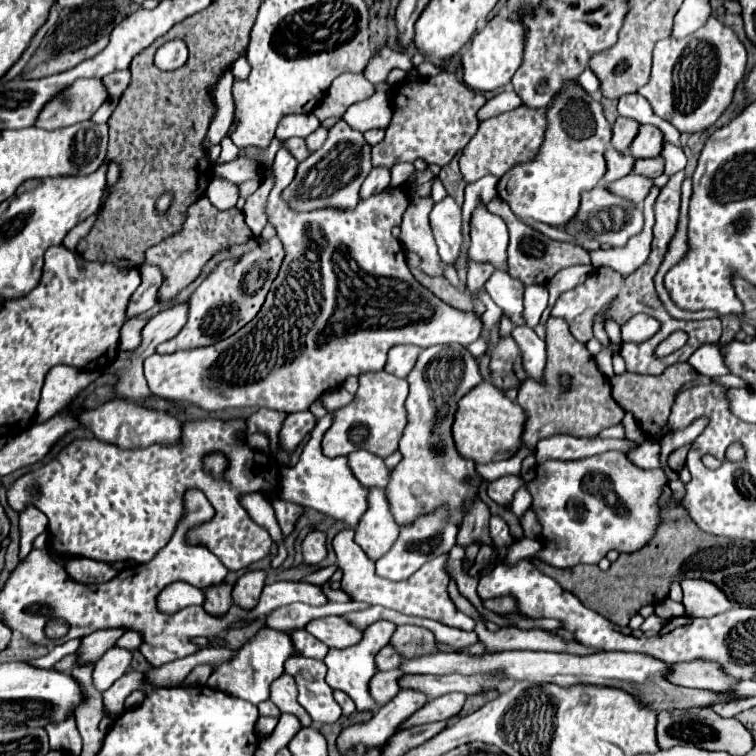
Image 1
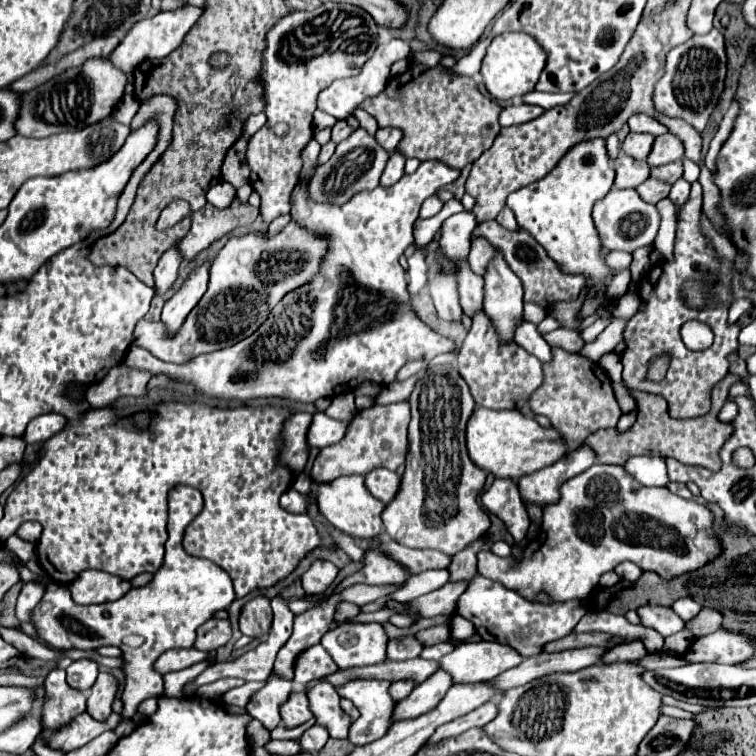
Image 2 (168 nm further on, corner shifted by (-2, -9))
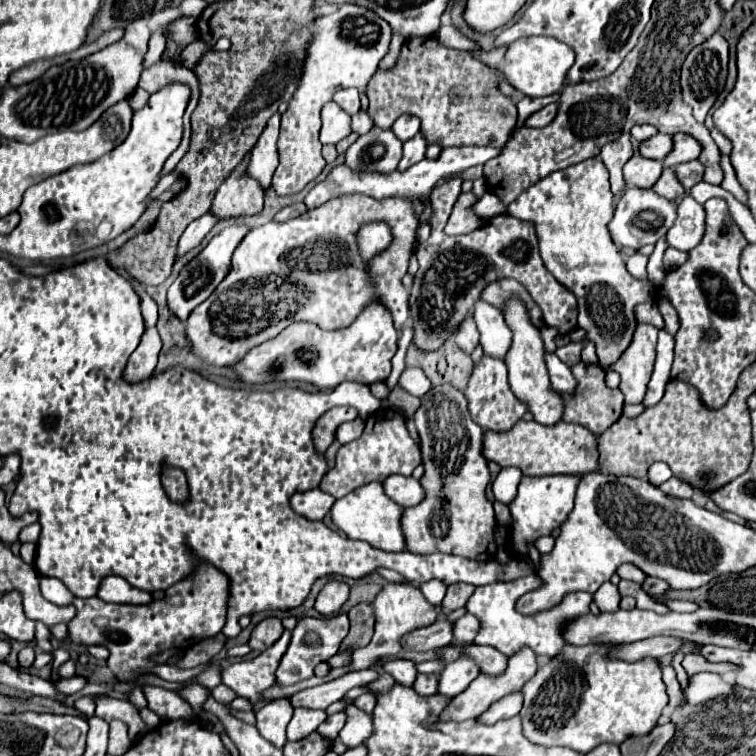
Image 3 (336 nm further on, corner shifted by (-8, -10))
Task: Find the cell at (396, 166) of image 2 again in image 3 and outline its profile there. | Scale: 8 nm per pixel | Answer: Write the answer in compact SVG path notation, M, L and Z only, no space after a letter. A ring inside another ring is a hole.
M415 134L411 140L407 140L403 144L403 158L399 162L399 168L409 168L413 164L417 164L419 160L425 158L425 150L427 150L427 140L423 134Z

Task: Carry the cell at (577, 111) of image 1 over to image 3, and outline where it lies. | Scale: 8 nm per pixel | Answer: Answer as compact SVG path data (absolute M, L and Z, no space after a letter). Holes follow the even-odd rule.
M591 158L549 174L525 190L517 202L511 202L507 214L535 224L543 264L557 282L575 294L579 328L583 328L587 340L595 344L599 364L613 364L631 344L637 328L635 306L653 300L655 286L627 272L625 260L611 240L607 224L613 218L613 194L605 164L599 158Z

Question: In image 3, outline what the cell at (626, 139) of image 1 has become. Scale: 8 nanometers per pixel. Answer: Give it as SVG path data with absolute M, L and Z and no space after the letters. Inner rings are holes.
M655 134L653 138L641 142L639 148L639 152L645 158L653 158L653 160L663 160L671 150L673 150L673 136L669 134Z

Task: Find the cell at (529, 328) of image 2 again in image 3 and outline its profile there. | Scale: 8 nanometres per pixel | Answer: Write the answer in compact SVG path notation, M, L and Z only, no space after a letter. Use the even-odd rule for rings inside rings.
M547 354L545 362L547 362L547 370L549 370L549 376L551 376L553 390L561 392L561 394L575 394L577 382L575 382L569 366L565 366L555 354Z

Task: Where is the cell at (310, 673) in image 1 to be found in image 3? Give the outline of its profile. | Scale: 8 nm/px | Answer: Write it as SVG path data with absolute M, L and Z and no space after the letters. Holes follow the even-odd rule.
M347 706L345 712L349 714L349 718L347 718L347 724L341 730L339 738L345 746L355 748L355 746L363 744L373 734L373 716L365 714L357 706Z

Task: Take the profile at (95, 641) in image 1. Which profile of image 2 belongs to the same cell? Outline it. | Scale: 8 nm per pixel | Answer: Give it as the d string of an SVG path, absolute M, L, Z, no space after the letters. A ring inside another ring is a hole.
M77 659L73 661L69 667L67 667L67 683L75 689L81 689L81 691L87 691L95 679L97 679L97 673L99 673L99 663L93 661L93 659Z

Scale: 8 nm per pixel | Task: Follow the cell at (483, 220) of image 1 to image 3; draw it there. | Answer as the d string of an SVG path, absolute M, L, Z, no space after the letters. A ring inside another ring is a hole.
M511 298L505 304L503 316L505 316L505 322L509 322L509 328L513 330L513 346L509 348L509 354L505 358L511 390L519 398L519 402L523 402L527 406L527 410L533 414L535 422L553 426L563 416L563 398L561 398L561 394L551 390L549 374L547 374L547 366L545 366L545 346L543 346L541 334L531 324L531 320L525 312L525 304L521 304L521 300L517 300L517 298Z

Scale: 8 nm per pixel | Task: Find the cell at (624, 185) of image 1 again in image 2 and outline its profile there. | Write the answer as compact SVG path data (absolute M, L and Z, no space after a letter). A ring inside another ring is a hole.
M647 179L643 185L639 185L635 191L639 193L639 197L643 197L643 201L647 203L657 203L663 197L669 195L671 185L663 183L663 181L655 181L655 179Z

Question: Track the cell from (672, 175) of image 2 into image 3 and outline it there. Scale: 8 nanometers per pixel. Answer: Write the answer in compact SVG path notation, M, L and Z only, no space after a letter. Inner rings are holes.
M691 160L685 164L675 166L677 170L677 178L681 178L681 184L685 186L685 190L691 190L695 184L699 184L703 180L703 164L699 160Z

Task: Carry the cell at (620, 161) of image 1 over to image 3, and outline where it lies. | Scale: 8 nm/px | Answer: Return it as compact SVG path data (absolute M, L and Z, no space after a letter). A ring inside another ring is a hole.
M635 154L623 168L625 182L637 188L653 188L661 172L663 172L663 164L659 160L649 160L643 158L641 154Z

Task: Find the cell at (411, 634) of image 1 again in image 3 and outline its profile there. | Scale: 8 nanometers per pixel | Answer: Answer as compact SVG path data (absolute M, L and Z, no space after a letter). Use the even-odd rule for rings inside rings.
M465 614L463 618L459 618L455 622L455 628L453 628L453 634L455 634L455 640L457 642L463 642L463 644L469 644L473 642L473 638L477 636L481 624L479 620L473 616L473 614Z

